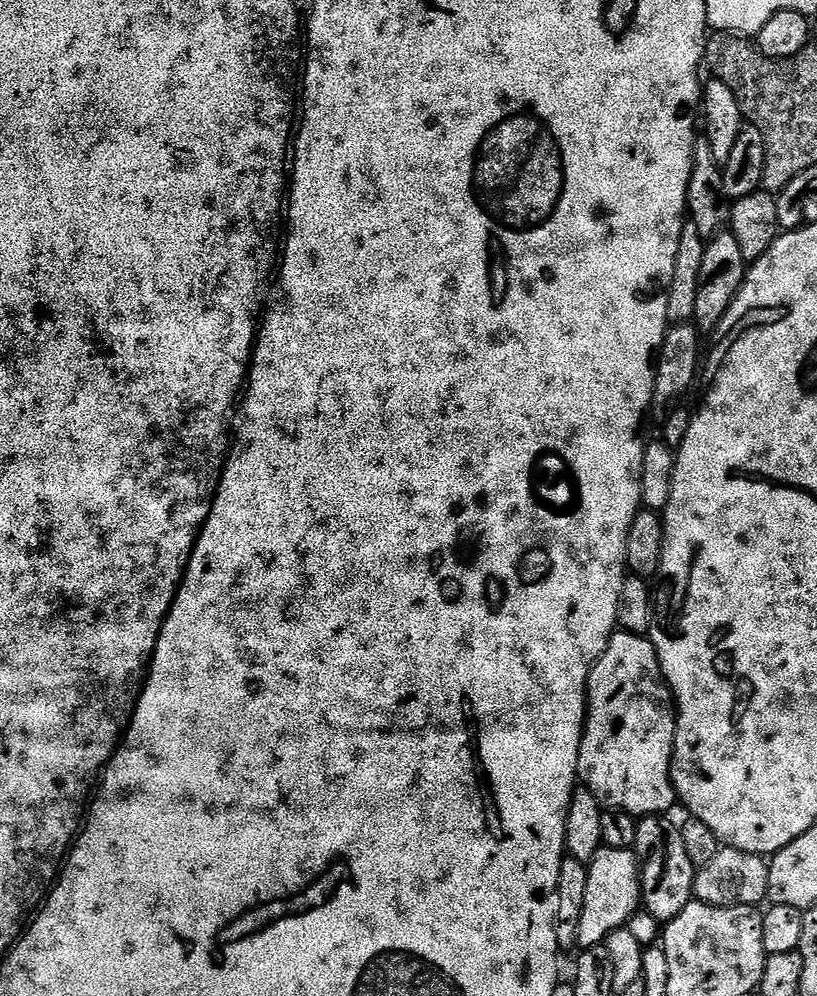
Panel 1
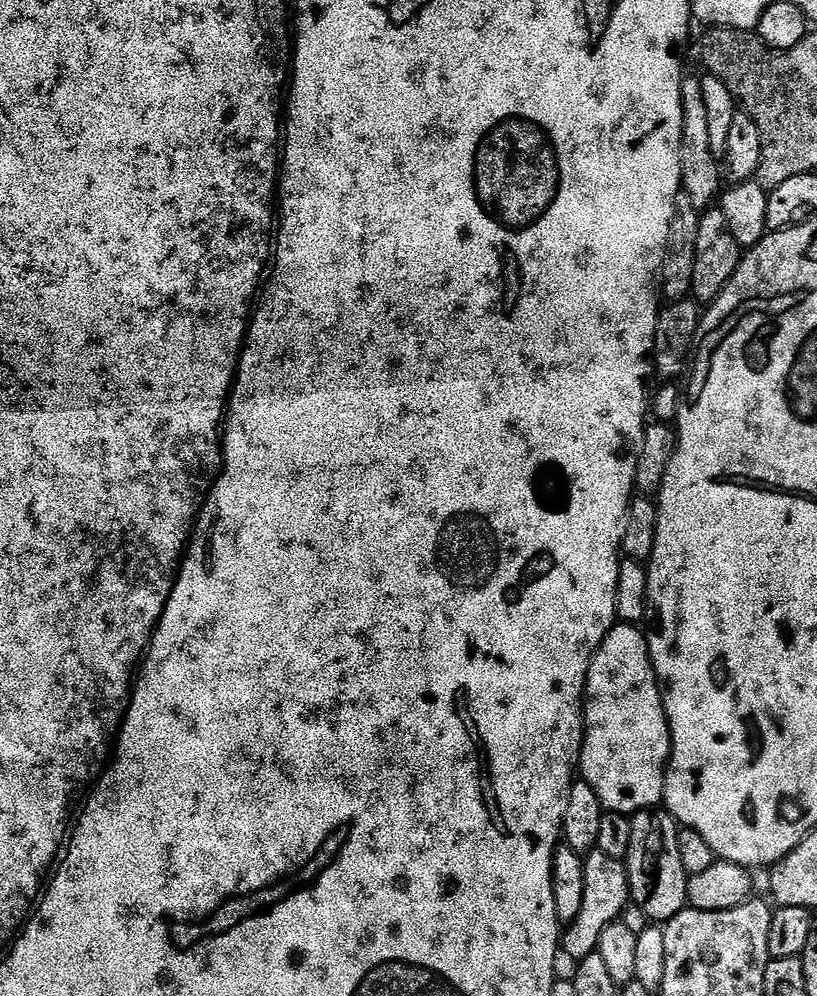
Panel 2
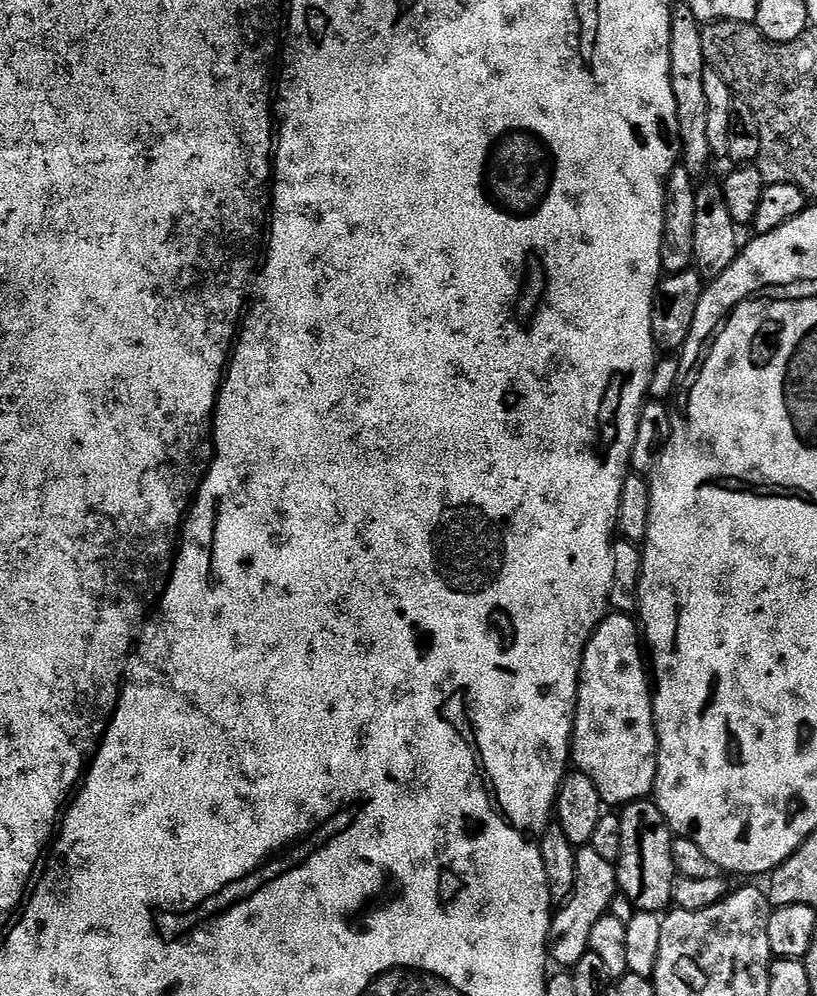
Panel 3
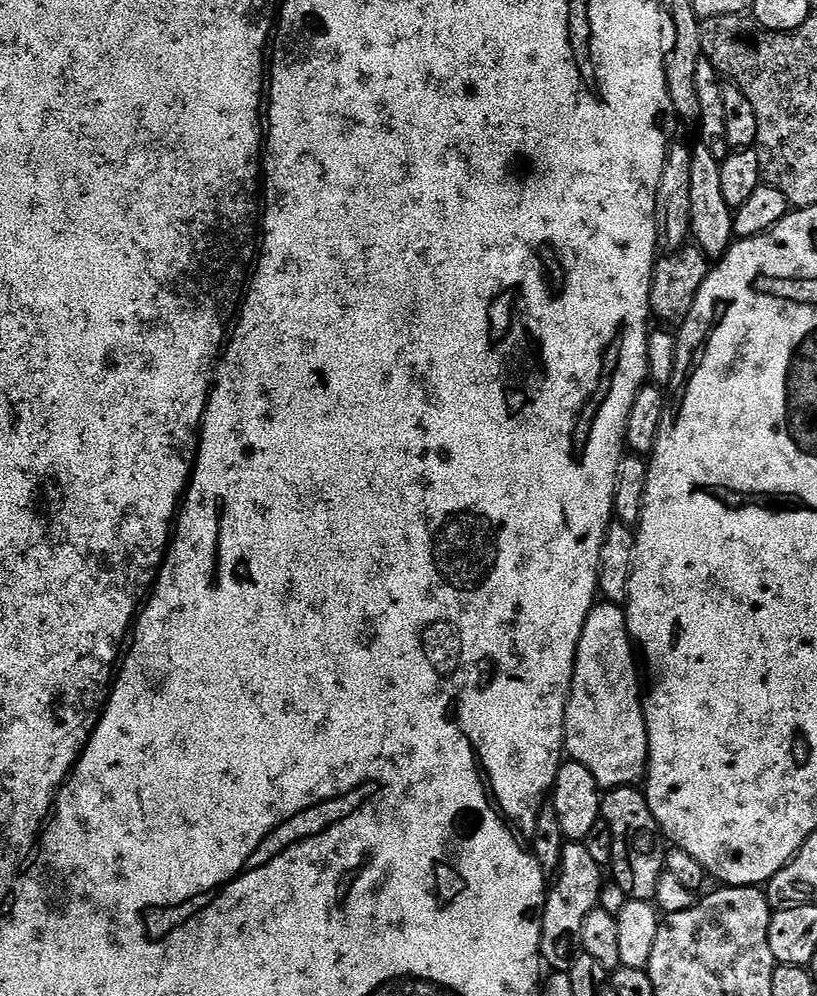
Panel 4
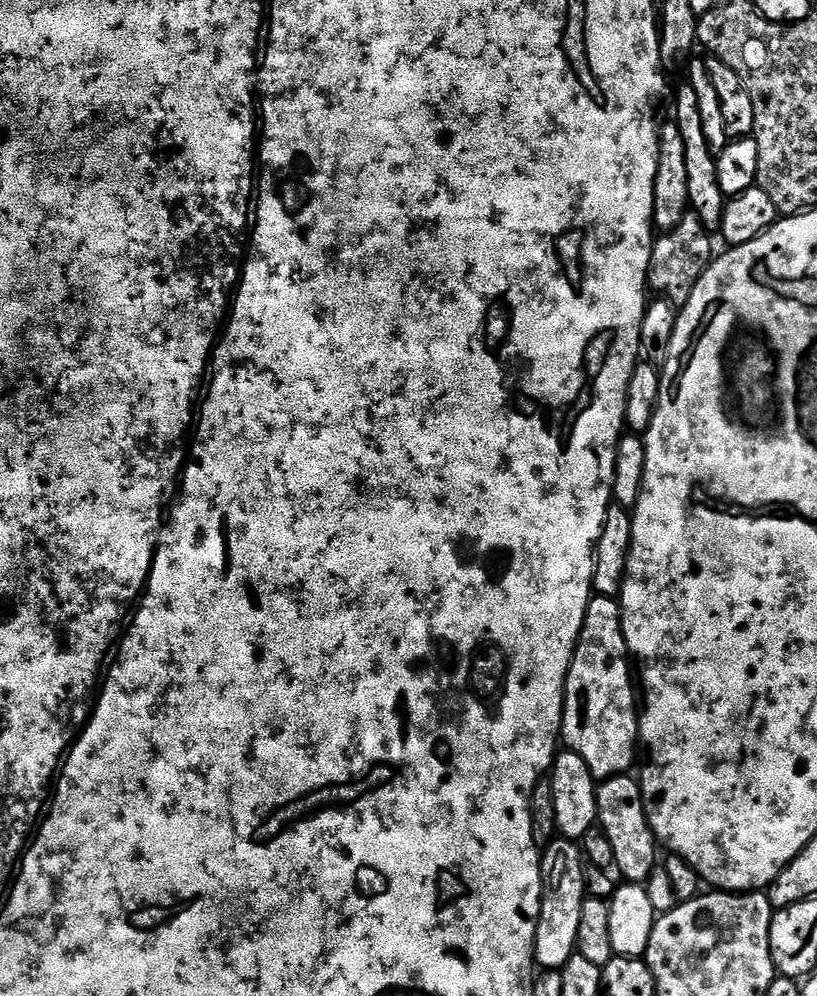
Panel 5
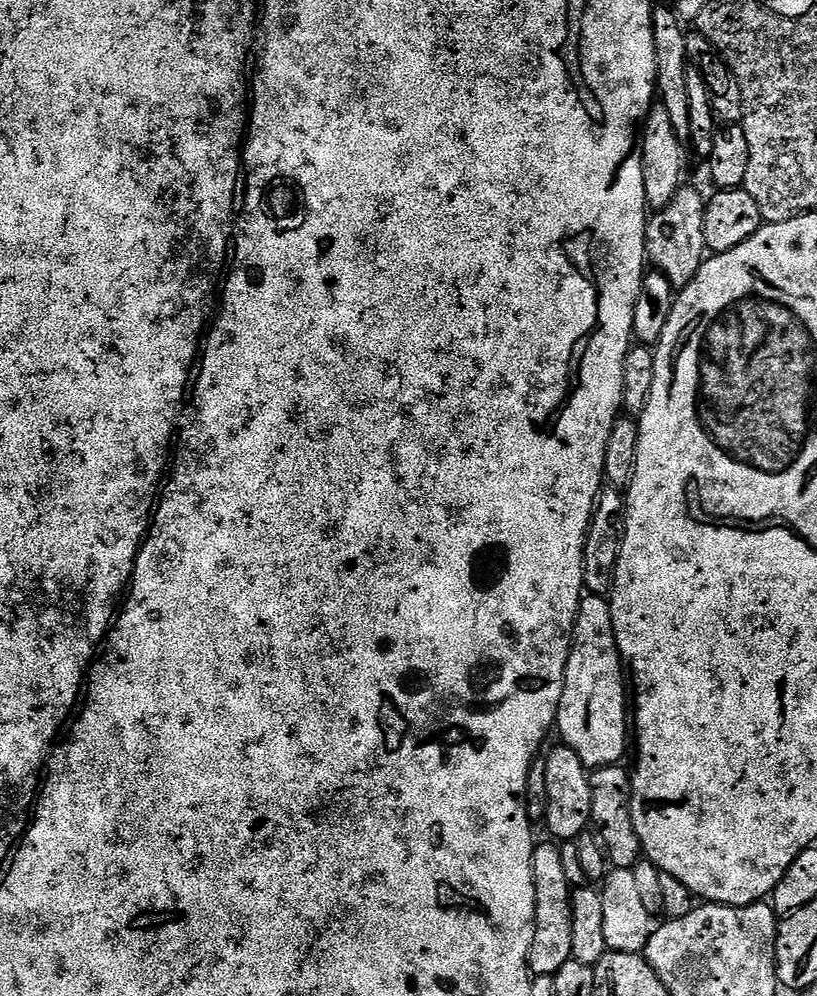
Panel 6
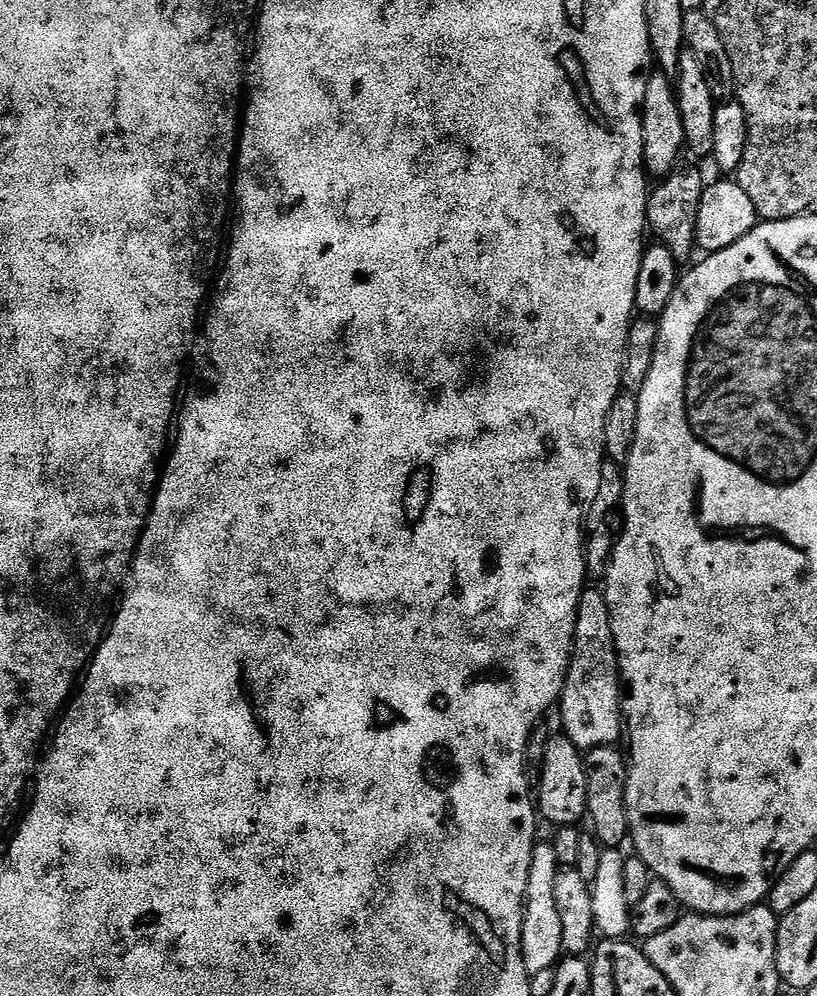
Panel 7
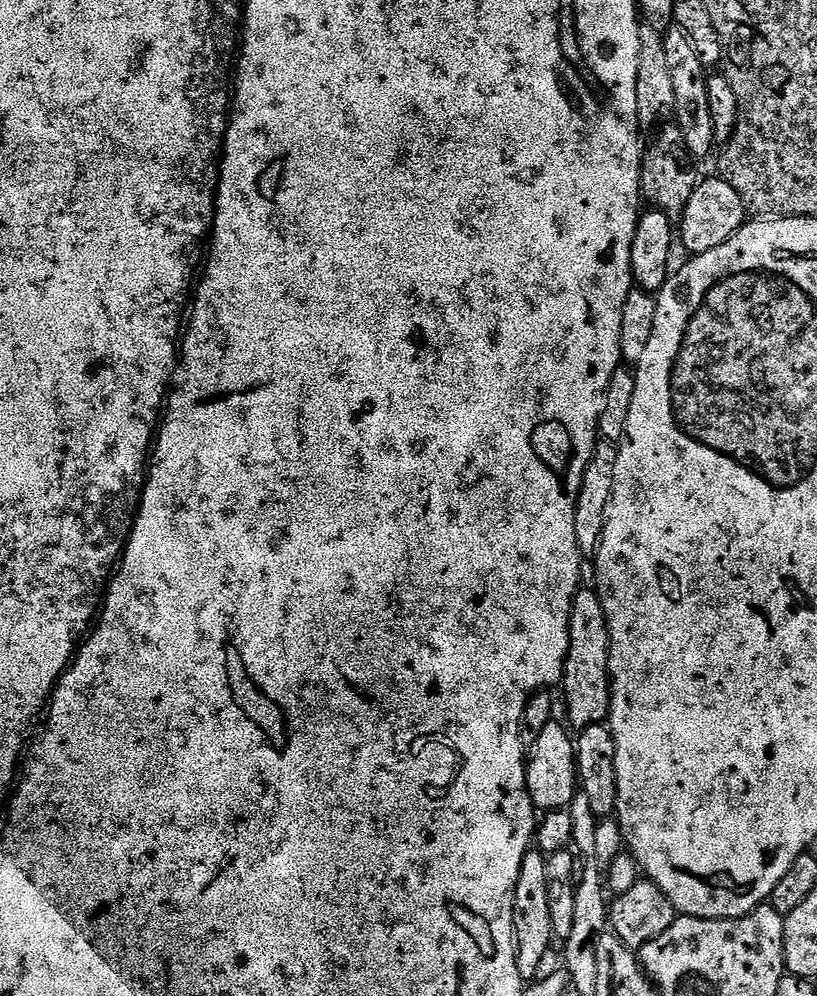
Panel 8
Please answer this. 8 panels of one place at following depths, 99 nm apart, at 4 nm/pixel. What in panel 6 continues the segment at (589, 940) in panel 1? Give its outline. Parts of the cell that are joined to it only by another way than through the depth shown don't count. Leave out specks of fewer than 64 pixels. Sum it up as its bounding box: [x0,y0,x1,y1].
[528,842,573,977]

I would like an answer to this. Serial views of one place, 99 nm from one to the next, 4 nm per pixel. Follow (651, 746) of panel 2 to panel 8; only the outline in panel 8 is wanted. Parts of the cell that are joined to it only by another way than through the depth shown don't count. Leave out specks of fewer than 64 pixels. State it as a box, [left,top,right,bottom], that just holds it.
[564,598,612,730]

